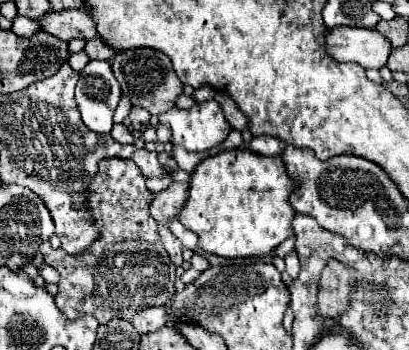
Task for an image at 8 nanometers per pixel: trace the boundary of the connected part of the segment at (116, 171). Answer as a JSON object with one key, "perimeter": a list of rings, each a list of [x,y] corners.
{"perimeter":[[[107,157],[99,163],[99,171],[89,185],[89,207],[91,207],[93,219],[97,219],[97,223],[101,225],[101,239],[97,239],[93,247],[89,247],[87,251],[75,257],[65,253],[63,249],[51,249],[49,243],[41,245],[41,255],[45,263],[55,267],[61,275],[55,303],[69,321],[81,315],[93,315],[101,325],[115,317],[129,321],[137,311],[143,311],[145,307],[169,303],[169,299],[175,293],[175,279],[177,279],[175,265],[171,263],[157,235],[157,221],[149,213],[151,201],[153,201],[153,193],[147,189],[141,169],[129,159],[125,161],[119,157]]]}

